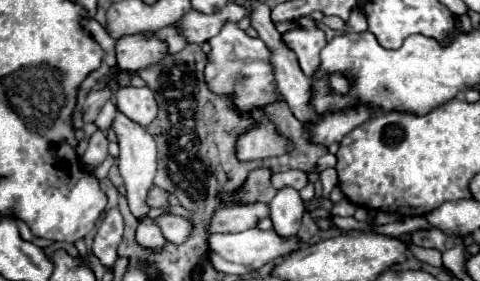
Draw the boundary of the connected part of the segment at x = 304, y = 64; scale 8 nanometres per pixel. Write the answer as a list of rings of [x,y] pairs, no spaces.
[[[299,17],[295,27],[283,33],[283,45],[297,55],[301,71],[313,79],[315,73],[321,69],[319,53],[327,45],[325,33],[317,27],[317,21],[311,17]]]

